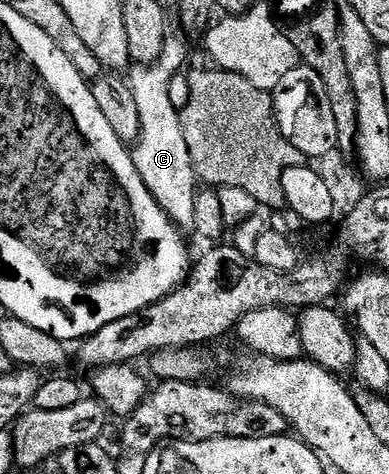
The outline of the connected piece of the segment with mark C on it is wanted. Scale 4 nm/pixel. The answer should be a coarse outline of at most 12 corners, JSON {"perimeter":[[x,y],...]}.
{"perimeter":[[185,36],[131,68],[140,114],[132,160],[154,201],[194,227],[196,171],[168,83]]}

